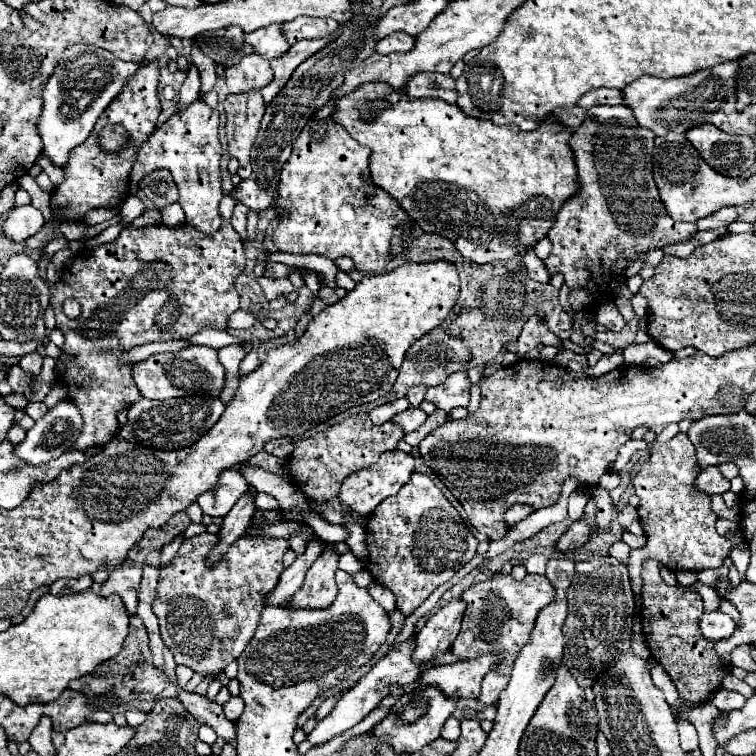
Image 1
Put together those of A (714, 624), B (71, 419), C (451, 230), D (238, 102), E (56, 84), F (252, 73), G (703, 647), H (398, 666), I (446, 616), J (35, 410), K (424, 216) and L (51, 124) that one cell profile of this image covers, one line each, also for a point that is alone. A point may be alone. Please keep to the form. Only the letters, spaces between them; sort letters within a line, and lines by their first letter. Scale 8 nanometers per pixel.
A
B
C K
D
E L
F
G
H
I
J

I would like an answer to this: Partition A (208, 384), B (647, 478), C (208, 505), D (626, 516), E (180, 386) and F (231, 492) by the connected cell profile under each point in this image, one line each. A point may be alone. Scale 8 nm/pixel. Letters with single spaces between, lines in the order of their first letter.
A E
B
C F
D

